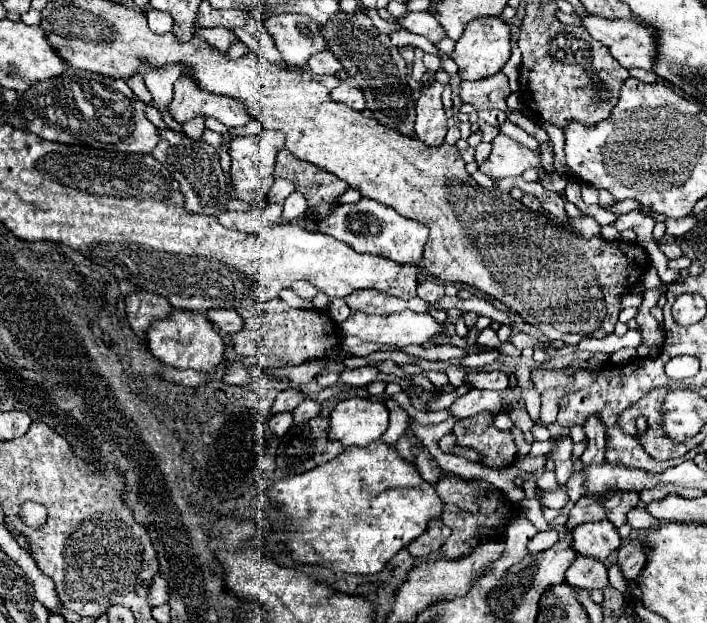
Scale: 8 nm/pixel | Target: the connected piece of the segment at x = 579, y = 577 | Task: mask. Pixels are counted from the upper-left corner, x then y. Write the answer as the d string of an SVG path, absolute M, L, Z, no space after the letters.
M577 557L571 567L565 573L567 583L587 589L587 591L595 591L595 589L605 589L609 587L609 579L607 579L607 567L599 561L587 559L587 557Z

